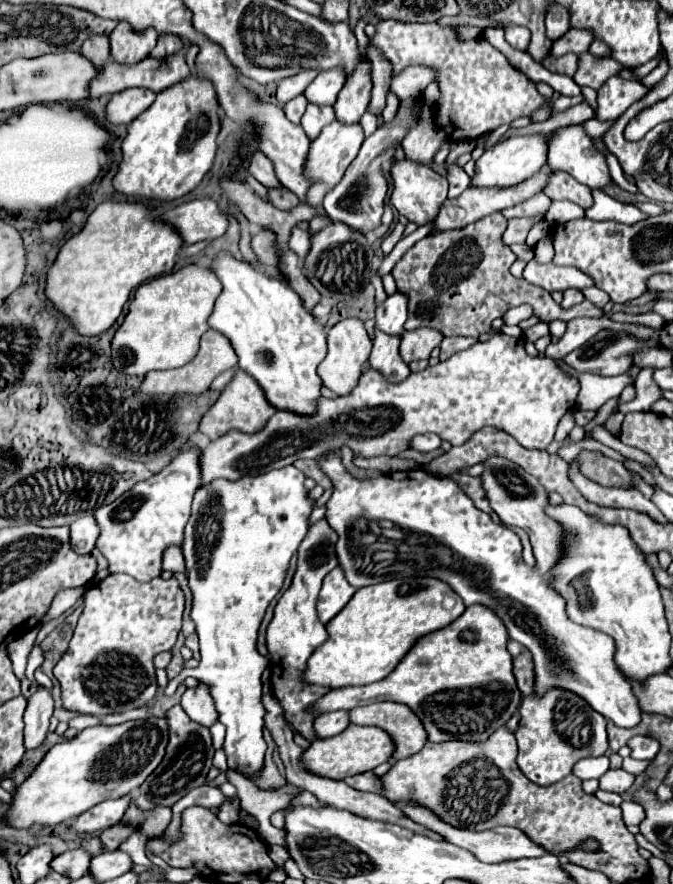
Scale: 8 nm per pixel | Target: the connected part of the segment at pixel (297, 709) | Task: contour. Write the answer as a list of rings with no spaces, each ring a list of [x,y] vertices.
[[[325,517],[319,519],[317,523],[309,525],[307,535],[297,549],[297,571],[293,575],[293,583],[279,597],[279,601],[275,605],[275,615],[267,627],[267,649],[271,655],[269,669],[271,669],[273,695],[281,703],[285,719],[309,741],[315,741],[313,719],[317,715],[309,715],[307,707],[313,701],[317,701],[321,695],[325,695],[327,687],[303,683],[301,673],[303,673],[305,663],[311,657],[311,653],[327,639],[327,631],[325,631],[325,625],[317,617],[315,603],[317,603],[317,593],[321,589],[323,577],[339,565],[337,553],[335,553],[335,543],[337,543],[337,533],[333,531],[333,527],[329,527],[329,523],[325,523]]]

